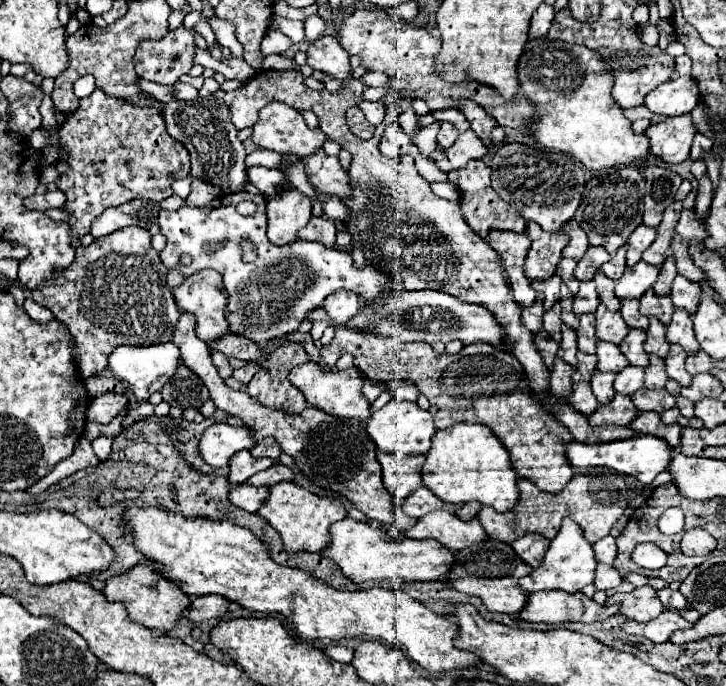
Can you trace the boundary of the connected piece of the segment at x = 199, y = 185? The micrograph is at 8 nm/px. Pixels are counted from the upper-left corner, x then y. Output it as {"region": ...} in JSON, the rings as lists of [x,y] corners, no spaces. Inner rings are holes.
{"region":[[[194,179],[192,181],[192,191],[190,191],[186,203],[200,207],[200,205],[206,205],[212,199],[216,199],[220,193],[222,191],[218,191],[218,187],[210,187],[210,183],[202,183],[200,179]]]}

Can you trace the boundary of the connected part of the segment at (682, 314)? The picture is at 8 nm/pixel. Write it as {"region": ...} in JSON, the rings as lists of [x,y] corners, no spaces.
{"region":[[[676,309],[674,311],[672,321],[666,327],[666,339],[670,343],[680,345],[690,355],[696,355],[700,351],[698,341],[694,337],[694,329],[692,329],[692,317],[684,309]]]}

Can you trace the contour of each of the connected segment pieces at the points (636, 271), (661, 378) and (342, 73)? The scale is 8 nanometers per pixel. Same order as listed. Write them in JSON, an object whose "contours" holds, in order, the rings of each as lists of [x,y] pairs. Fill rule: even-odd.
{"contours":[[[[638,261],[634,267],[626,267],[624,275],[616,281],[618,299],[640,299],[658,277],[658,267]]],[[[650,355],[650,365],[646,367],[646,387],[648,389],[664,389],[668,381],[666,369],[664,369],[664,359]]],[[[322,35],[308,49],[308,65],[334,79],[346,79],[352,75],[348,53],[332,35]]]]}

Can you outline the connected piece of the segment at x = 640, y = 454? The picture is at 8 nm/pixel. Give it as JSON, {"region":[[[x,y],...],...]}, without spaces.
{"region":[[[634,435],[624,441],[610,441],[610,443],[598,443],[598,445],[586,445],[578,441],[570,441],[566,445],[566,459],[572,467],[610,467],[618,473],[626,473],[636,477],[640,483],[648,485],[654,481],[654,477],[662,471],[666,471],[670,463],[670,447],[664,439],[652,437],[652,435]]]}

